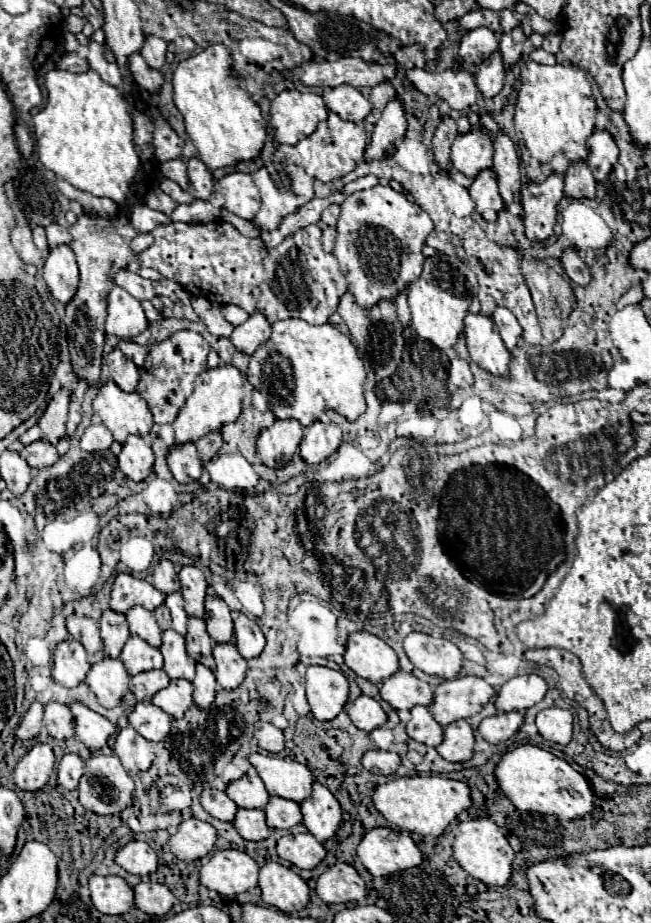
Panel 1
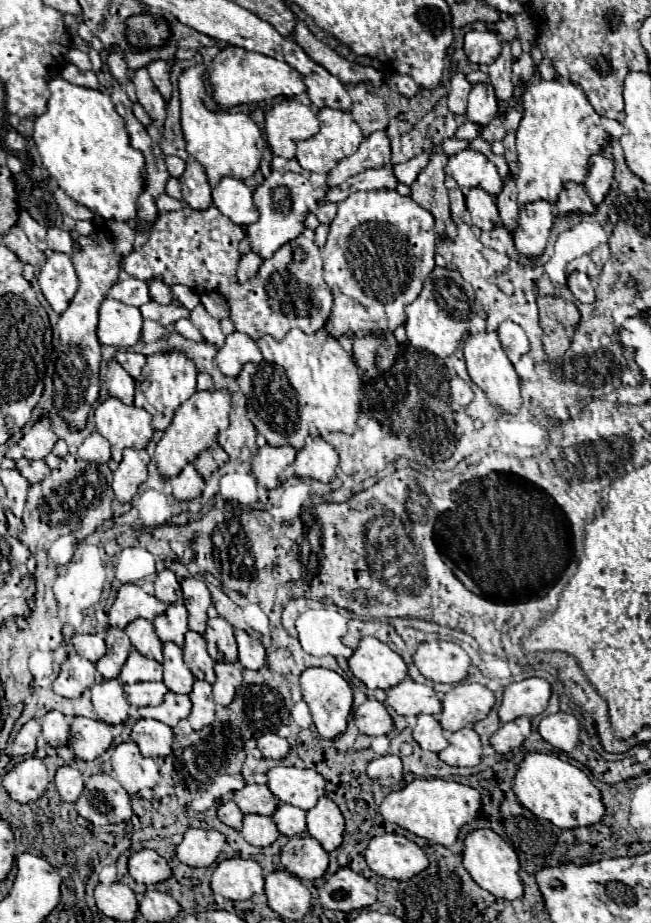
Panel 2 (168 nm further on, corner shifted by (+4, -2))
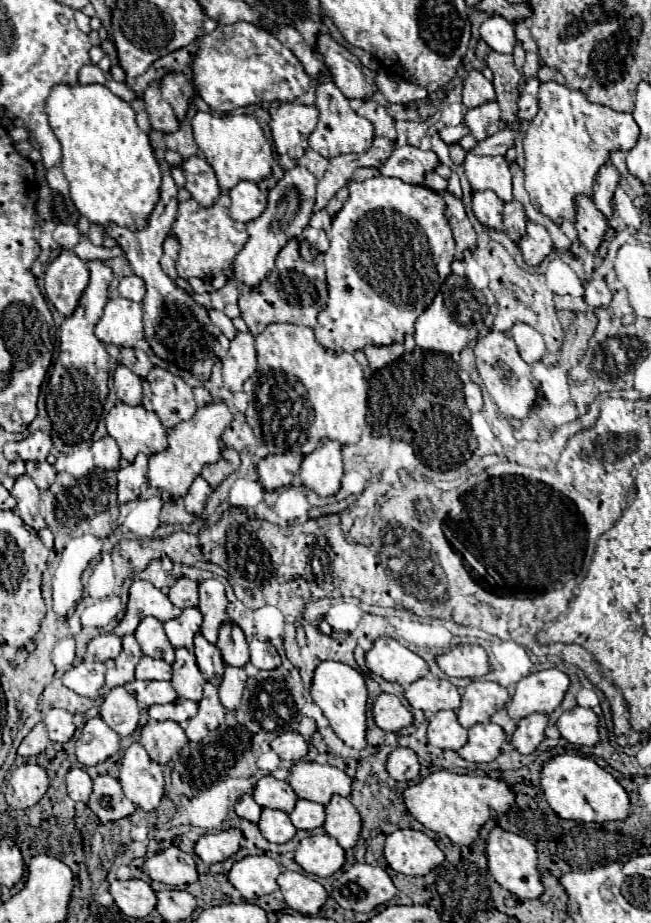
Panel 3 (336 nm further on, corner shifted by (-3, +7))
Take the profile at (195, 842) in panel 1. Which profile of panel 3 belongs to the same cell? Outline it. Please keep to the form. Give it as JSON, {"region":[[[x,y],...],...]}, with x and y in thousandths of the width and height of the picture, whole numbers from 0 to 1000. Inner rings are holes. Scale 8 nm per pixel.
{"region":[[[361,897],[333,901],[333,904],[312,904],[300,912],[300,925],[318,936],[343,934],[346,930],[358,927],[367,921],[370,908],[373,908],[370,899],[361,899]]]}

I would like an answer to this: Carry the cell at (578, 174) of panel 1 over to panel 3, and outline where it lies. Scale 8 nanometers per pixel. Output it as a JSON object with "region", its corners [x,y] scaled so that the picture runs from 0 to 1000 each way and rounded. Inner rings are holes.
{"region":[[[883,212],[883,247],[889,251],[889,260],[902,267],[905,273],[917,273],[929,247],[932,247],[932,236],[917,228],[914,219],[908,217],[908,212]]]}

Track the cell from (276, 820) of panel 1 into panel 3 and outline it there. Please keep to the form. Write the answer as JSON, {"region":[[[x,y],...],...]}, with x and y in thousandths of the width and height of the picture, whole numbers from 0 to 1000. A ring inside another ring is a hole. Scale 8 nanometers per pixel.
{"region":[[[456,867],[453,875],[444,880],[444,886],[456,899],[478,899],[487,895],[496,895],[499,891],[499,878],[487,869],[475,867]]]}

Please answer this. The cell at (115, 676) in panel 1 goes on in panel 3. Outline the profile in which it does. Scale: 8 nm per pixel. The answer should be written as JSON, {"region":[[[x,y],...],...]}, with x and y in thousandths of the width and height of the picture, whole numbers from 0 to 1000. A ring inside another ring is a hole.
{"region":[[[189,743],[171,745],[155,763],[155,778],[183,795],[198,797],[214,784],[214,763]]]}

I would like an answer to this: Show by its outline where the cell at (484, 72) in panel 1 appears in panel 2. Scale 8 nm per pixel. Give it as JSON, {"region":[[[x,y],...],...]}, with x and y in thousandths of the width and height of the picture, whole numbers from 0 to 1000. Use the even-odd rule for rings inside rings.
{"region":[[[734,90],[722,99],[716,129],[734,138],[747,138],[765,122],[765,112],[759,105],[759,96],[750,90]]]}

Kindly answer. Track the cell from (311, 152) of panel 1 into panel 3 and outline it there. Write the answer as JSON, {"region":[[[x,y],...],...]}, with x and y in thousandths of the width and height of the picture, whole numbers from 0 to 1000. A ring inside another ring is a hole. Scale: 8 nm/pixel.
{"region":[[[499,85],[493,91],[484,93],[487,100],[487,119],[493,121],[493,130],[487,134],[487,139],[481,141],[481,145],[475,147],[475,158],[493,167],[496,171],[515,171],[521,167],[536,167],[536,165],[561,165],[567,160],[567,156],[573,154],[573,137],[564,128],[551,126],[548,121],[539,119],[536,108],[527,104],[527,100],[512,91],[512,87]]]}

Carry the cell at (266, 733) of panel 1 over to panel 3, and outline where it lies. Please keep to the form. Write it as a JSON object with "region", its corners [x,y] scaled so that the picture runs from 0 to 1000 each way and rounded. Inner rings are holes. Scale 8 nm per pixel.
{"region":[[[435,793],[416,802],[416,810],[435,823],[462,823],[472,817],[472,804],[456,793]]]}

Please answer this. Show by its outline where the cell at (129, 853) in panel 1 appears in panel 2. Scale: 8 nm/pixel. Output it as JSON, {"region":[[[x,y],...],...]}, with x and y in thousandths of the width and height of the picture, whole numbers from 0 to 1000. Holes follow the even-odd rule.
{"region":[[[218,920],[212,924],[203,924],[197,933],[200,948],[209,952],[209,957],[218,959],[240,959],[264,950],[264,941],[252,928],[246,928],[233,920]]]}

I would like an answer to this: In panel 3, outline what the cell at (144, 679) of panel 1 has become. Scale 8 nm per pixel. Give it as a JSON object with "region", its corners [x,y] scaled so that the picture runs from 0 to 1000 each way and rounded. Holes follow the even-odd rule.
{"region":[[[201,737],[192,741],[195,750],[201,750],[214,763],[235,765],[235,763],[257,763],[272,756],[263,739],[241,739],[241,737]]]}

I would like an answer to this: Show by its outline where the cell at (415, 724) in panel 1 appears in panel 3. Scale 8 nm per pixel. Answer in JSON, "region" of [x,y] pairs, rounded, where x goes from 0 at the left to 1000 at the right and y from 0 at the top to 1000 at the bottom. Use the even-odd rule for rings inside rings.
{"region":[[[674,769],[659,780],[656,800],[671,810],[702,813],[714,806],[717,791],[702,782],[702,776],[696,769]]]}

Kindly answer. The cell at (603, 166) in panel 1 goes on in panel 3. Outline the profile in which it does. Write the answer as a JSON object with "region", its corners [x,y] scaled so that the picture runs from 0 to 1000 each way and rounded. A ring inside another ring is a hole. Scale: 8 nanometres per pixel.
{"region":[[[926,178],[920,189],[917,189],[917,197],[911,199],[911,219],[914,223],[935,236],[942,225],[939,225],[939,215],[942,215],[942,208],[948,204],[948,197],[951,197],[951,186],[942,178]]]}

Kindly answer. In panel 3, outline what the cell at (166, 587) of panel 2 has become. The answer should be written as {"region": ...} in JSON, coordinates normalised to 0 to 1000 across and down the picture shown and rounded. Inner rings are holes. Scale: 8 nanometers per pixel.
{"region":[[[275,624],[269,628],[269,633],[260,639],[260,650],[272,657],[272,659],[290,659],[290,657],[303,657],[306,648],[303,648],[303,631],[290,628],[287,624]]]}

